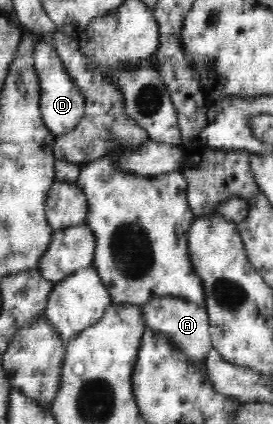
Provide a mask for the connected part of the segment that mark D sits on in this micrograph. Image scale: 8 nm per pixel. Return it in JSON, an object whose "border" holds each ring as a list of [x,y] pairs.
{"border":[[[48,40],[36,42],[34,46],[35,70],[39,79],[39,102],[43,124],[54,136],[72,131],[85,112],[85,99],[74,80],[61,62],[58,52]]]}

